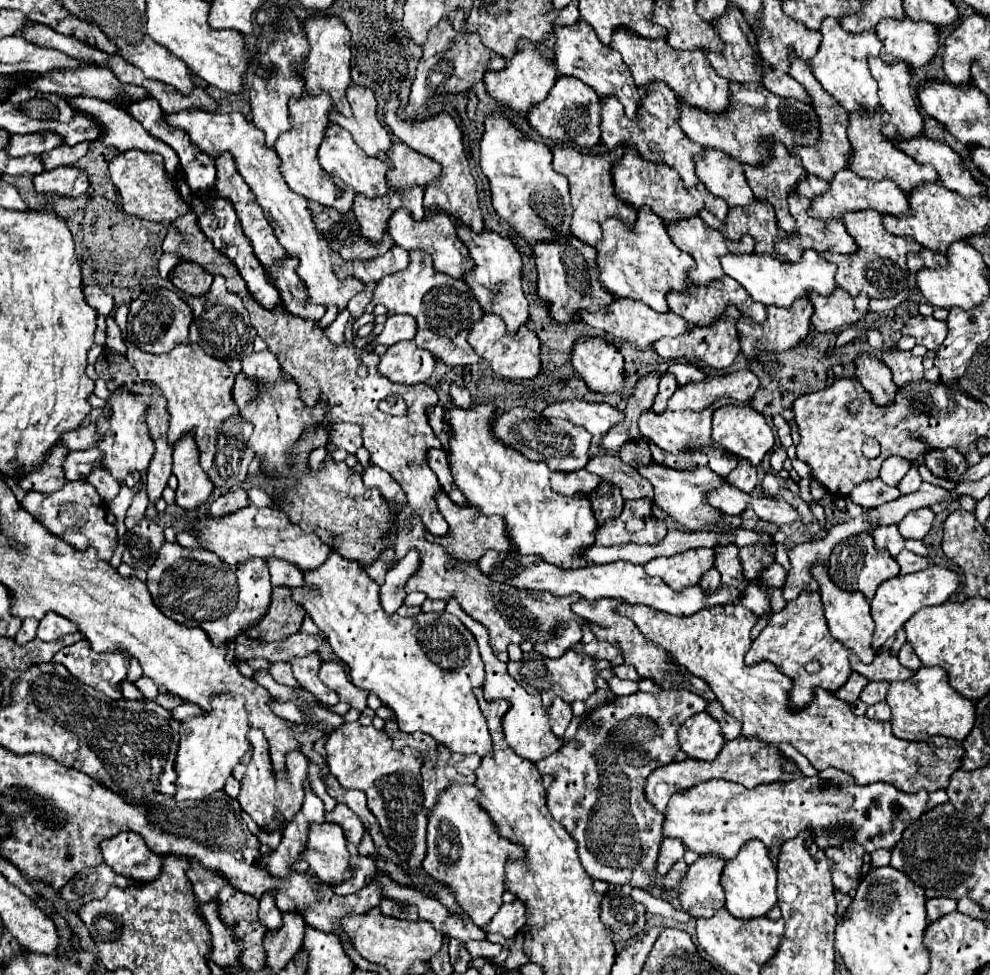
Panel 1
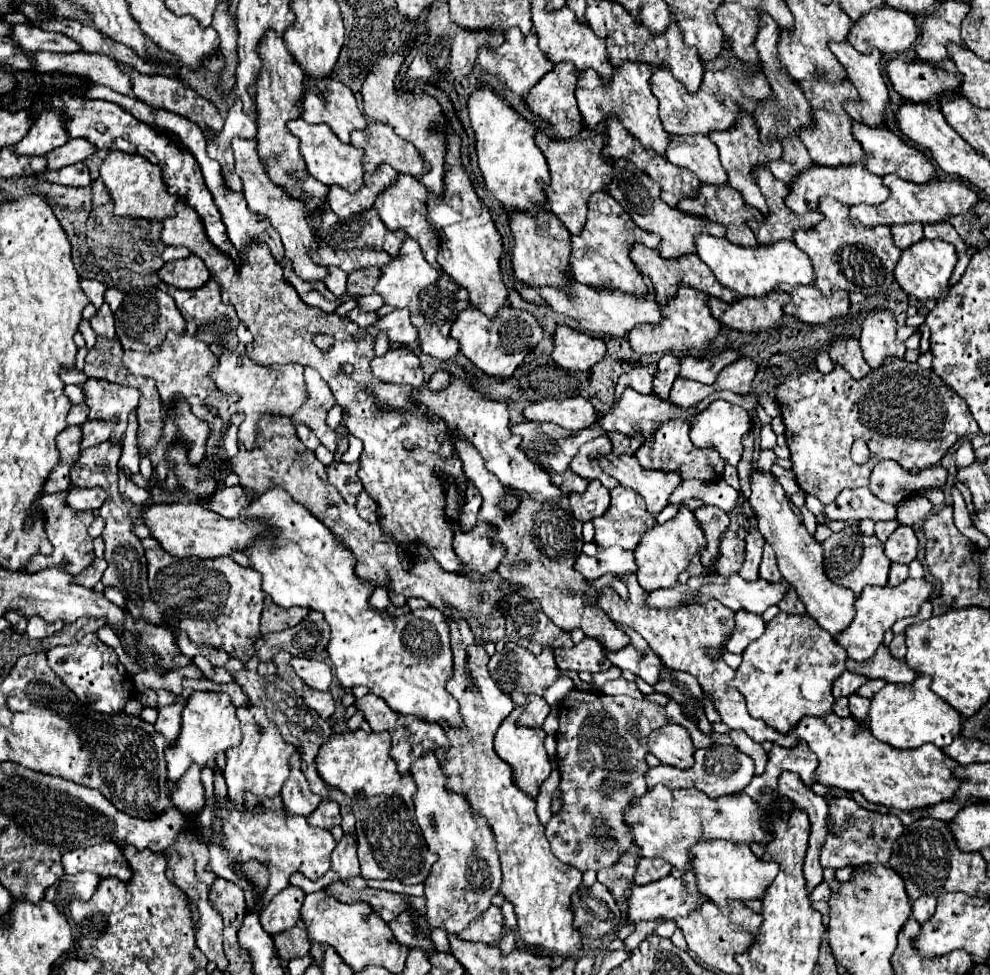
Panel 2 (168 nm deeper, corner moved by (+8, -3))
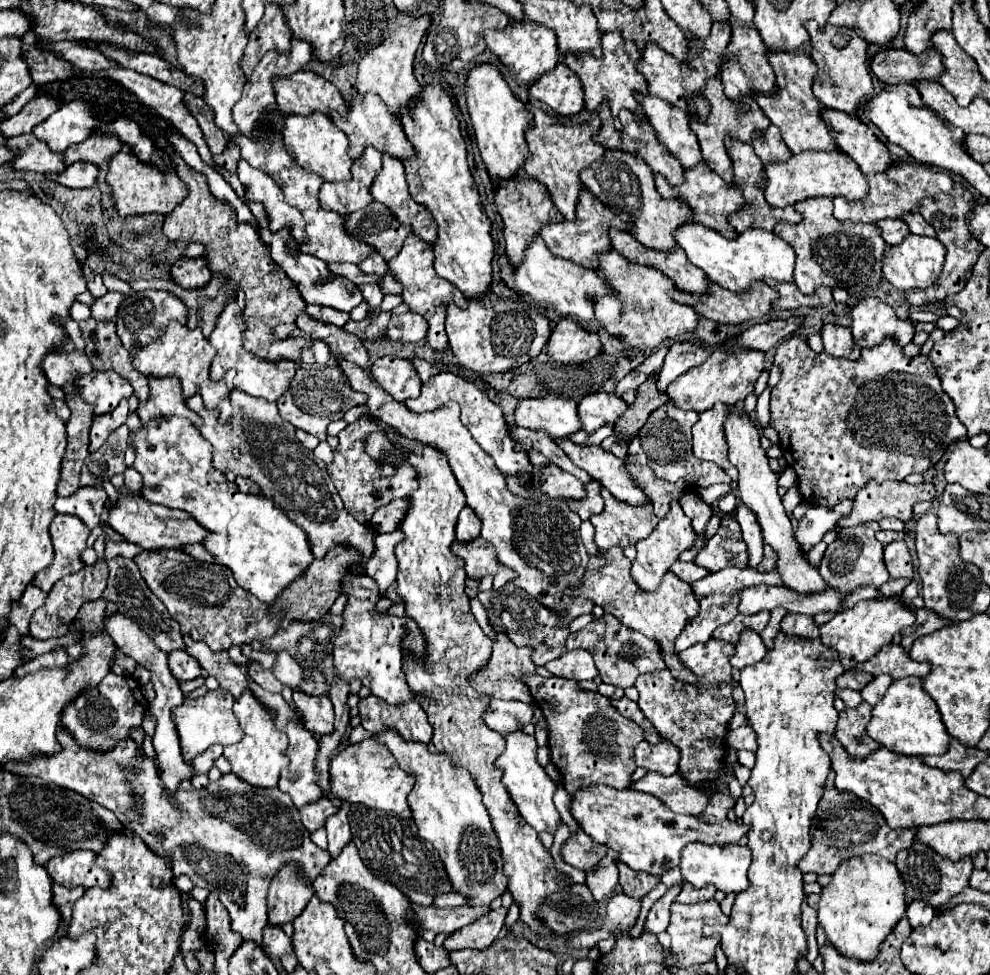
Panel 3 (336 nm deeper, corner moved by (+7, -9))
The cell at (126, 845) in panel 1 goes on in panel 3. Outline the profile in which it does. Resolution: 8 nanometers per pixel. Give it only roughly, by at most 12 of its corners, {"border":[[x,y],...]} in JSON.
{"border":[[94,851],[50,859],[50,877],[64,887],[102,887],[112,873]]}

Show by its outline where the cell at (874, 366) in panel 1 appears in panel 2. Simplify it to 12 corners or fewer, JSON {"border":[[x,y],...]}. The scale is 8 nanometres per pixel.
{"border":[[833,339],[829,357],[855,379],[871,371],[863,361],[859,341]]}

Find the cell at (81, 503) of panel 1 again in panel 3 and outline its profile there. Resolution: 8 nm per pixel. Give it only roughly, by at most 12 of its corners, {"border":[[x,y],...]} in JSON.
{"border":[[58,513],[50,525],[56,553],[32,585],[46,593],[84,569],[90,529]]}

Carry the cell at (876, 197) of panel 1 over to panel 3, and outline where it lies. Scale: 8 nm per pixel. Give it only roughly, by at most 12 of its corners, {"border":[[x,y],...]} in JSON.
{"border":[[846,153],[792,155],[766,165],[772,207],[810,197],[868,197]]}

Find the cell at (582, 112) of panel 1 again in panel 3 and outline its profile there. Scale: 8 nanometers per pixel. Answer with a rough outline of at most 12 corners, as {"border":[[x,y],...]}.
{"border":[[558,61],[530,95],[560,117],[584,107],[580,79]]}

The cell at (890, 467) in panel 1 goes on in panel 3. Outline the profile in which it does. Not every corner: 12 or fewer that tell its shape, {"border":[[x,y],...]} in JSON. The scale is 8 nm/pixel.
{"border":[[870,481],[838,527],[884,517],[908,523],[916,503],[934,501],[930,481]]}

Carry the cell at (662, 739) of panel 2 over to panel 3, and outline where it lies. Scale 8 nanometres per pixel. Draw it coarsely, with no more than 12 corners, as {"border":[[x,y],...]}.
{"border":[[642,741],[634,749],[640,767],[678,773],[680,751],[668,741]]}

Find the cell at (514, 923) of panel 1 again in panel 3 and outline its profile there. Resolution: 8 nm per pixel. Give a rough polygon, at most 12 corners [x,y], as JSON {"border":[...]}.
{"border":[[504,907],[444,941],[452,949],[488,949],[500,935]]}

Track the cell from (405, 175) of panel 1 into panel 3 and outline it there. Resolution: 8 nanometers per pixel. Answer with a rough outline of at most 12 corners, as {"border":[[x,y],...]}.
{"border":[[378,95],[356,97],[336,126],[358,159],[368,145],[400,161],[416,155]]}

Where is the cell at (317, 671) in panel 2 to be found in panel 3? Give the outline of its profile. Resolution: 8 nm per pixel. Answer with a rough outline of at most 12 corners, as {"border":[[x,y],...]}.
{"border":[[278,651],[272,673],[288,687],[304,683],[304,669]]}

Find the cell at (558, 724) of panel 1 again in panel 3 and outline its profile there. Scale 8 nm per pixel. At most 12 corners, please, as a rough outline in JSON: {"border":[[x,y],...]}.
{"border":[[490,699],[484,721],[508,735],[532,723],[528,703]]}

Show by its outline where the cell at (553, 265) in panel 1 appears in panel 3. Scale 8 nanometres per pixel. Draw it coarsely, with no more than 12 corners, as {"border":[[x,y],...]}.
{"border":[[520,169],[498,185],[512,267],[546,223],[564,215],[546,187]]}

